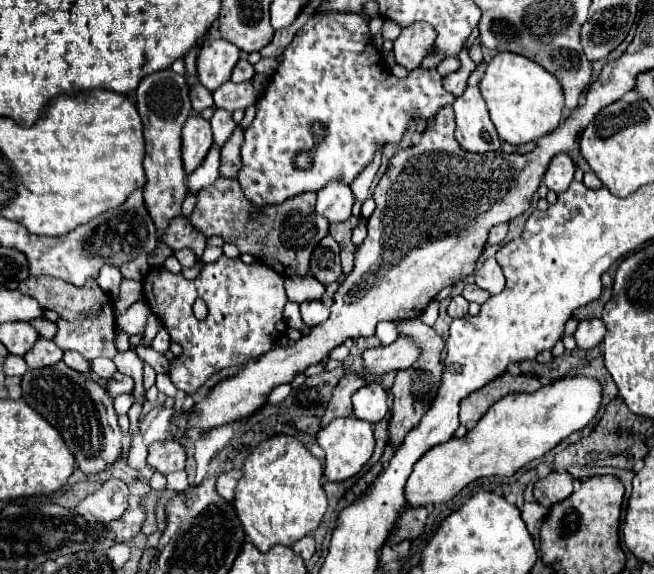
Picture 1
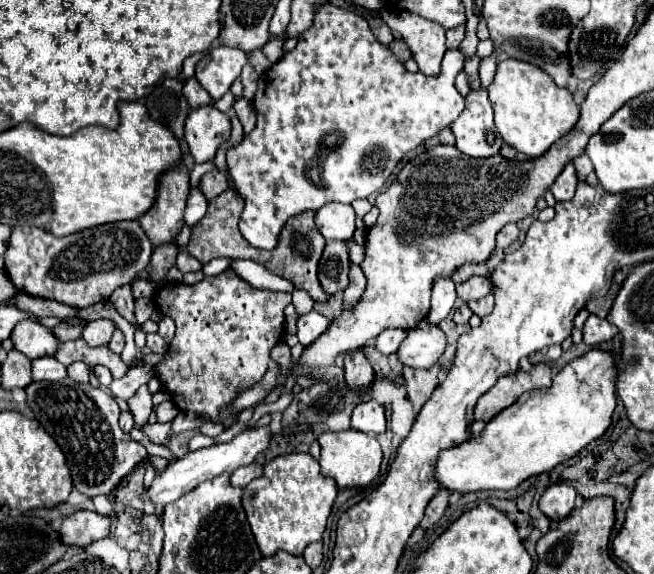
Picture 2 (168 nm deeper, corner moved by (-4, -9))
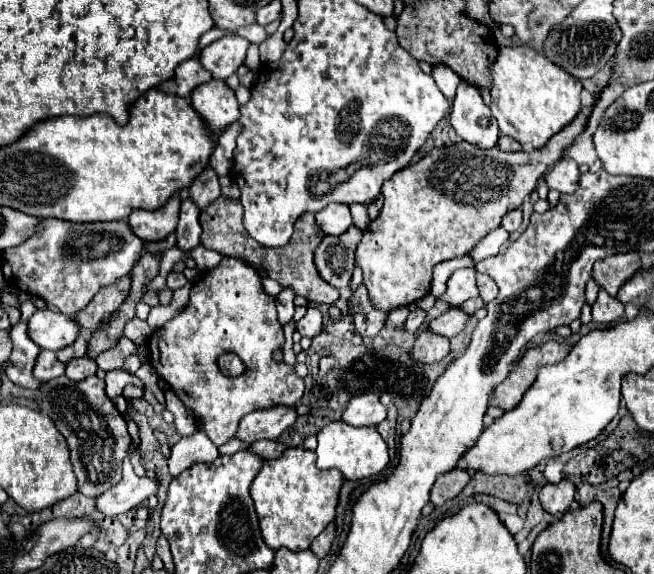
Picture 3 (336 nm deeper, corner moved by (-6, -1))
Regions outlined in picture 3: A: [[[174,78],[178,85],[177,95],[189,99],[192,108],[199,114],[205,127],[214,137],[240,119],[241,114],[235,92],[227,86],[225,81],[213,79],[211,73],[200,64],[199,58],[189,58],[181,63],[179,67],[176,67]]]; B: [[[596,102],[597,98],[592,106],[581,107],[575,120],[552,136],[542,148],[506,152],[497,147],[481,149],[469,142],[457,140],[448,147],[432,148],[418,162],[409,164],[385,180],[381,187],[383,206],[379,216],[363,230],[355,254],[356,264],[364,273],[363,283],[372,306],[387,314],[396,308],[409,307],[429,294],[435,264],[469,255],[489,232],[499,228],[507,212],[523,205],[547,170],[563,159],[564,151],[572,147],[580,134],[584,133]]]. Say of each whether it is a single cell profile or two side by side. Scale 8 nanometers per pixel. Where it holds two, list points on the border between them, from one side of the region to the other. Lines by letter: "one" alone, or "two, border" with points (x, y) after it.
A: two, border (213, 79), (200, 84), (188, 96), (189, 98)
B: one

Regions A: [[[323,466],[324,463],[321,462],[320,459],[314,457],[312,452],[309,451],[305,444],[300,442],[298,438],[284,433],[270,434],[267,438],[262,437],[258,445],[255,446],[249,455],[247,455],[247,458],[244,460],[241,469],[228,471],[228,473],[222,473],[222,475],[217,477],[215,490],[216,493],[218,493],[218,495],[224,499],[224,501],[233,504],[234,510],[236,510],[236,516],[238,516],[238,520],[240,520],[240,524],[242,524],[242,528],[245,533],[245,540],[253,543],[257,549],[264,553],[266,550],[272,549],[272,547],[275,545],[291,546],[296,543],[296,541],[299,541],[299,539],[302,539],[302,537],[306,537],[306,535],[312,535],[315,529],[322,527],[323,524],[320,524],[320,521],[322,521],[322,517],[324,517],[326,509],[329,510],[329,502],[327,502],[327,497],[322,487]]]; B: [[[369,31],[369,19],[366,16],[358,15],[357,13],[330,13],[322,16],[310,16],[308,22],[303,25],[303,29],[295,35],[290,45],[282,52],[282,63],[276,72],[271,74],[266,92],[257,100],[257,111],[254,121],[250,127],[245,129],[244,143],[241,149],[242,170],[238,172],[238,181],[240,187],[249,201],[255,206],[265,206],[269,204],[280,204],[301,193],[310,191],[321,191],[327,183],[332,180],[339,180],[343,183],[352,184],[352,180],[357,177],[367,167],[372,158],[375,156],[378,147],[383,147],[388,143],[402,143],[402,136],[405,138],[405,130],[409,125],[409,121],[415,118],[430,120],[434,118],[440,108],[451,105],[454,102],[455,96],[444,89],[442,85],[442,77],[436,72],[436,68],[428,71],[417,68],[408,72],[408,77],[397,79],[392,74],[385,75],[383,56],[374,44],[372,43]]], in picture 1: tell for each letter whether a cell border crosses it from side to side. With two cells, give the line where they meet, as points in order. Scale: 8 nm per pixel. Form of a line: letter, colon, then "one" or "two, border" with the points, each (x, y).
A: two, border (241, 469), (241, 476), (234, 487), (233, 503)
B: one

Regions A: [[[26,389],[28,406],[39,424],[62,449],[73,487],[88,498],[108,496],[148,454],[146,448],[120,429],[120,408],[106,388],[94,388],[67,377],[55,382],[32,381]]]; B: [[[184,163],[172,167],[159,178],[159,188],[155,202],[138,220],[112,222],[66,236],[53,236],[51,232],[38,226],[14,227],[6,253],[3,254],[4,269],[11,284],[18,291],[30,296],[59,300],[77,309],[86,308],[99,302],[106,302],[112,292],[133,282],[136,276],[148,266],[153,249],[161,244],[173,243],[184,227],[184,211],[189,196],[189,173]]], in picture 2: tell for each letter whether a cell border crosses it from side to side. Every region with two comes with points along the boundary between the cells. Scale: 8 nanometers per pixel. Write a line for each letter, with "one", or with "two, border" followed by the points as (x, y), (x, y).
A: one
B: two, border (137, 220), (137, 224), (154, 247)

